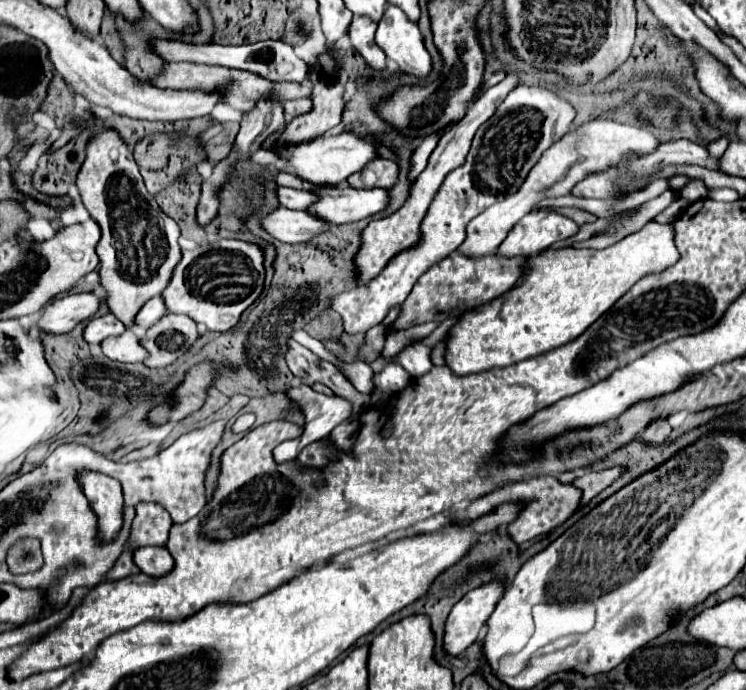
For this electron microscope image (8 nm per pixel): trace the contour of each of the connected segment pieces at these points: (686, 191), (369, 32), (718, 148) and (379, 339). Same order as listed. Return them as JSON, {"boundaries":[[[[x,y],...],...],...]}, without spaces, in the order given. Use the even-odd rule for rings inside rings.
{"boundaries":[[[[687,179],[687,185],[683,185],[679,189],[679,195],[685,197],[687,201],[697,201],[697,199],[703,199],[707,197],[707,189],[703,189],[703,179]]],[[[355,17],[349,27],[349,39],[351,39],[353,49],[367,61],[369,67],[373,67],[375,71],[385,71],[387,57],[373,41],[375,29],[377,29],[377,23],[369,21],[369,17]]],[[[727,136],[721,137],[713,142],[711,142],[708,146],[708,152],[714,158],[720,158],[725,150],[727,149],[730,140]]],[[[376,325],[372,327],[366,334],[366,339],[368,339],[368,364],[370,365],[383,349],[386,332],[383,325]]]]}

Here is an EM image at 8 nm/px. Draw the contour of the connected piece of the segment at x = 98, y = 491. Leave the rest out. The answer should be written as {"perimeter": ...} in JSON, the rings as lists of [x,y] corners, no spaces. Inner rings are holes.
{"perimeter":[[[87,471],[79,475],[83,493],[91,501],[91,507],[99,519],[99,543],[105,545],[117,539],[123,525],[123,489],[121,483],[113,477]]]}

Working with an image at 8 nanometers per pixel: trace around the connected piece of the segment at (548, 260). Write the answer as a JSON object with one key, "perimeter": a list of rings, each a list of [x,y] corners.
{"perimeter":[[[647,223],[637,233],[631,233],[605,249],[575,249],[559,247],[553,253],[541,253],[529,257],[523,263],[523,283],[509,289],[505,295],[469,309],[459,315],[457,323],[451,325],[445,339],[445,365],[455,375],[489,371],[493,367],[507,367],[529,357],[537,357],[545,351],[557,349],[573,339],[577,339],[595,319],[599,319],[625,291],[629,291],[641,277],[649,273],[659,273],[679,261],[679,253],[673,243],[673,225]]]}

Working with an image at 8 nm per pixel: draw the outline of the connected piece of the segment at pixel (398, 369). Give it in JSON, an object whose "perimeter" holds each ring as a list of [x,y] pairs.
{"perimeter":[[[391,363],[373,377],[373,393],[393,395],[393,393],[399,393],[407,383],[409,383],[409,373],[401,365]]]}

